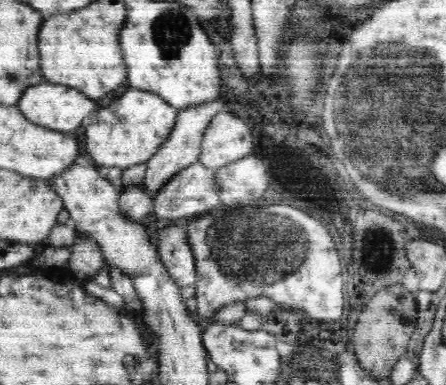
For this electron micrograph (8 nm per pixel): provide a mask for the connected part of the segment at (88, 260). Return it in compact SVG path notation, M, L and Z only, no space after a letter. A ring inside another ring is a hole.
M78 232L73 241L73 254L68 269L75 278L94 276L104 267L105 261L100 246L94 238Z

